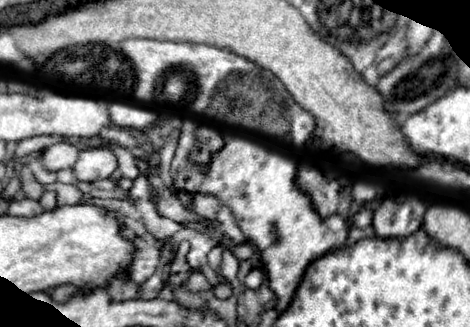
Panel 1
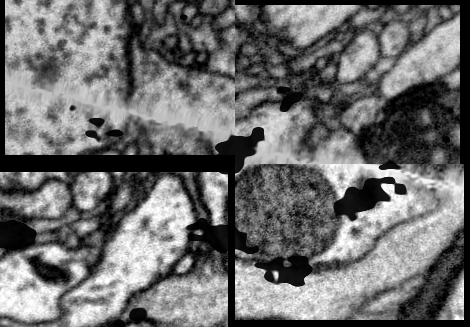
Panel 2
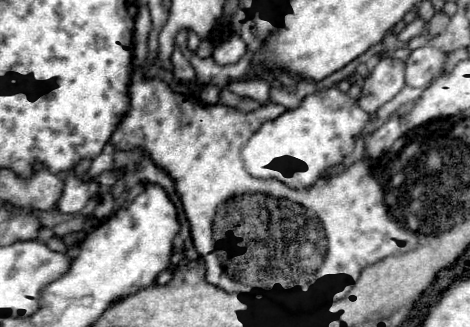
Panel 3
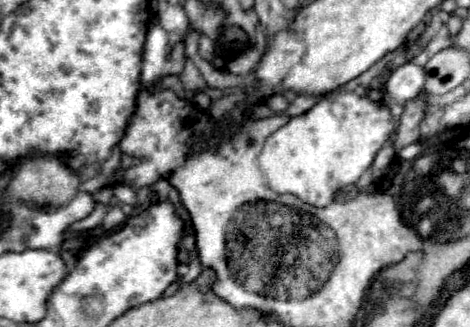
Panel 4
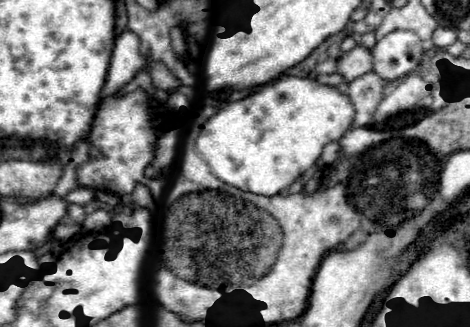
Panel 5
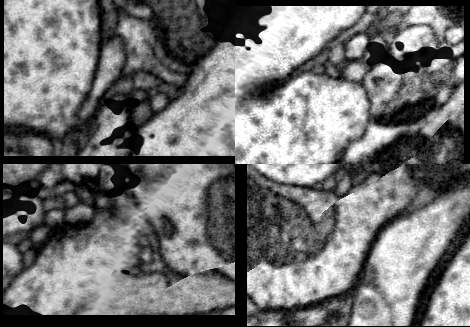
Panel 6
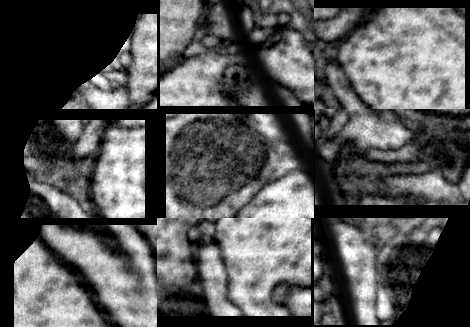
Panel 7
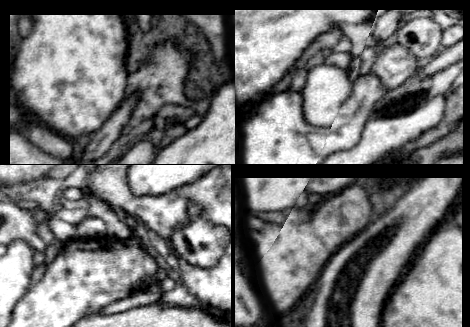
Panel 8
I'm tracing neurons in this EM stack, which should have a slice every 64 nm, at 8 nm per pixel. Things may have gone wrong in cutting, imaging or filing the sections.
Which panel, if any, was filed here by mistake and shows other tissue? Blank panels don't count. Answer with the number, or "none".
none

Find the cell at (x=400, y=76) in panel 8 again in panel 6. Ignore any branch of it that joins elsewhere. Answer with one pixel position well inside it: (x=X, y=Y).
(x=384, y=83)

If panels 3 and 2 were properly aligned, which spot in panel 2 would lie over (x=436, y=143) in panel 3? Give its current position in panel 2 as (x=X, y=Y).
(x=420, y=110)

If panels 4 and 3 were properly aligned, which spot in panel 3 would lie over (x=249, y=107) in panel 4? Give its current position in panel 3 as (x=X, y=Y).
(x=235, y=99)

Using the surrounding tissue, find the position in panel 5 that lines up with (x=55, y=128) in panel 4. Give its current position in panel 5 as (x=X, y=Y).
(x=21, y=124)

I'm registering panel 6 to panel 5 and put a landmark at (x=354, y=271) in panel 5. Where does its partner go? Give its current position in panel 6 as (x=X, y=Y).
(x=411, y=244)

